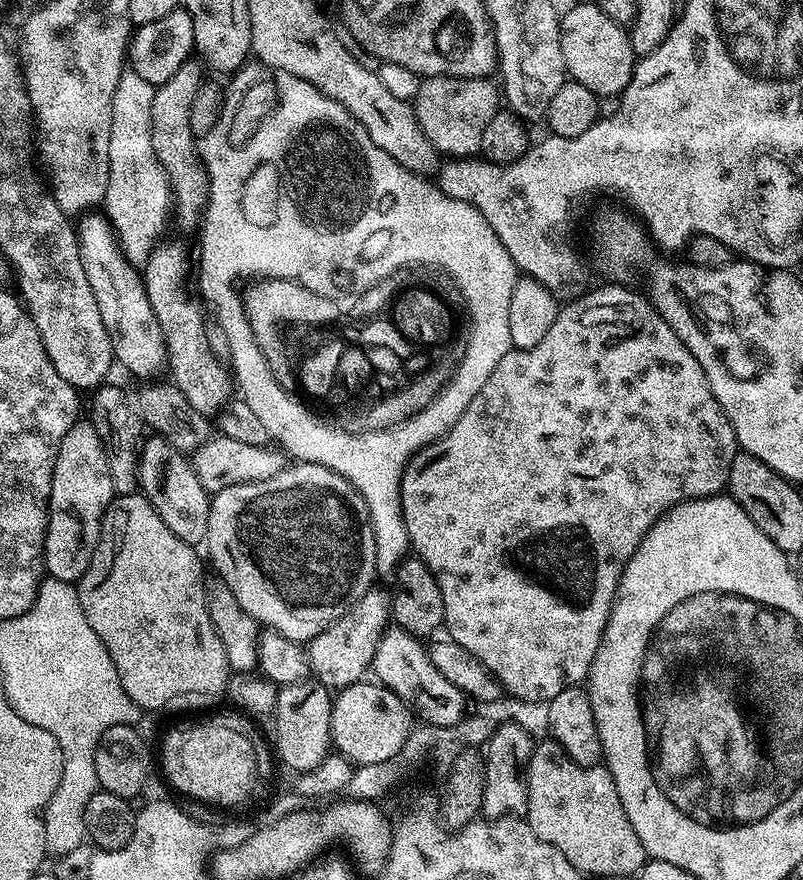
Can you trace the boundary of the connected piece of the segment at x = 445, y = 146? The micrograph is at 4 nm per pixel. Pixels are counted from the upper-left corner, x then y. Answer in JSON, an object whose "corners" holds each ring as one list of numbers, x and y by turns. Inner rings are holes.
{"corners":[[429,76,419,81,414,99,418,126,434,142,437,152,448,158,481,155,490,122,502,104,501,89,492,82,488,78,466,80,462,76]]}

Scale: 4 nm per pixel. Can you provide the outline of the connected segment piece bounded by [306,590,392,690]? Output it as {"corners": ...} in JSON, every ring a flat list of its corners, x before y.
{"corners":[[369,590,342,618,338,618,322,634,307,641,308,671,322,686,339,690,361,683,371,669,373,654,390,624,392,598,387,591]]}

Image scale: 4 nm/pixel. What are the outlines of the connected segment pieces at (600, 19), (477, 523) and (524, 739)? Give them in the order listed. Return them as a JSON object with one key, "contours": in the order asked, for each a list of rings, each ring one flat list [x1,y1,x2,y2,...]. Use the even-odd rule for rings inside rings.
{"contours":[[[591,2,576,4,560,16,560,41,565,73,575,83,586,86,596,97,619,97,630,82,638,57,632,53,632,43,625,25,614,22]],[[608,284,605,288,598,289,597,292,588,292,585,296,578,297,568,305,565,303,560,309,558,318,554,318,554,326,550,326,546,338,530,350,518,348,508,352,506,358,502,358,502,362,498,362,498,366,494,366,494,374,490,374,486,386,482,386,482,390,478,390,474,402,470,402,470,406,466,406,462,418,458,418,454,422,454,426,441,440,427,444,422,451,414,453,400,479,400,501,408,531,408,543,411,551,434,574,434,578,438,582,438,590,442,590,443,627,446,632,448,628,447,635,458,646,470,650,470,654,474,654,474,658,478,658,478,662,482,662,482,666,486,666,486,670,495,674,497,682,507,695,509,692,510,695,517,696,520,700,529,700,532,704,538,703,539,700,541,702,552,700,563,688,570,688,587,681,588,672,594,662,594,654,598,654,598,646,602,642,606,622,612,613,612,604,616,600,616,587,620,584,620,576,624,573,625,564,638,550,640,543,644,540,644,535,654,527,657,520,668,509,673,508,676,504,682,504,686,500,701,500,704,496,714,496,727,489,730,462,734,462,737,451,738,445,734,430,730,426,722,406,718,406,718,398,714,398,714,390,710,390,710,386,706,382,706,374,702,370,702,366,698,366,698,358,694,358,694,354,690,354,690,350,686,350,686,342,682,342,682,338,678,338,678,334,674,334,674,330,670,330,666,318,662,318,662,314,647,295,639,296,638,293,631,292,630,289,623,288,620,284]],[[496,724,483,749,486,790,482,790,481,813,487,819,515,816,528,807,528,763,532,757,534,739,520,724]]]}

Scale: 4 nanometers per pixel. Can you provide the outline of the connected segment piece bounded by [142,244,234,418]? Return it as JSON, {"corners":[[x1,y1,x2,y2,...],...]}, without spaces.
{"corners":[[176,244,153,247,148,263,143,265,142,279,154,318,158,318,158,326,162,326,162,338,168,351,166,368,169,373,172,371,171,383,186,396,194,410,207,418,215,417,233,399,234,382,224,372,223,361,210,352,209,343,206,342,206,312,194,291,193,277,192,280,188,277,187,252]]}

